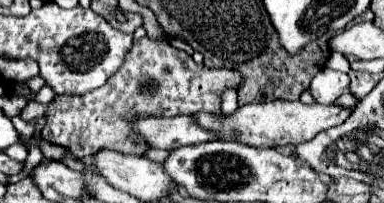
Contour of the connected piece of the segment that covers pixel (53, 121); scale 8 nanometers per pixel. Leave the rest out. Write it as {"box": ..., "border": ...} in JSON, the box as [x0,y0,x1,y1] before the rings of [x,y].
{"box":[21,37,241,159],"border":[[[143,37],[133,43],[121,71],[115,73],[103,87],[91,91],[89,95],[81,95],[79,99],[71,99],[69,95],[56,95],[51,103],[29,101],[23,107],[21,115],[25,119],[45,117],[45,125],[41,129],[43,139],[69,147],[69,151],[79,159],[91,157],[99,149],[143,155],[147,145],[139,143],[139,139],[131,139],[131,121],[147,115],[175,117],[193,115],[195,111],[221,113],[221,91],[225,87],[237,89],[239,83],[241,75],[237,71],[197,65],[191,55],[171,47],[167,37]]]}

